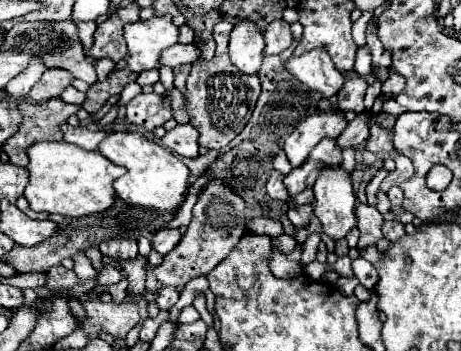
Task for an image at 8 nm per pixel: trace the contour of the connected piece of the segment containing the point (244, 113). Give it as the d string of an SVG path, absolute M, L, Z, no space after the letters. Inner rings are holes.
M222 20L214 26L214 40L216 40L216 56L212 60L198 60L192 64L192 72L186 84L186 110L190 114L190 124L196 126L200 132L198 144L204 148L224 148L228 146L248 124L256 100L260 96L260 80L256 74L246 76L242 74L228 56L228 38L232 32L232 24Z

